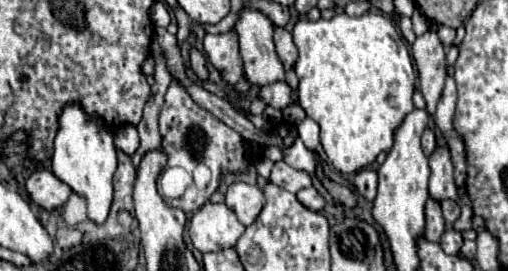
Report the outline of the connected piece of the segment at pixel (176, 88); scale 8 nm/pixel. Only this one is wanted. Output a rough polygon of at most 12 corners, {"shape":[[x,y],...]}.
{"shape":[[177,79],[159,115],[167,167],[213,173],[167,207],[195,213],[223,173],[263,157],[235,129],[197,105]]}

